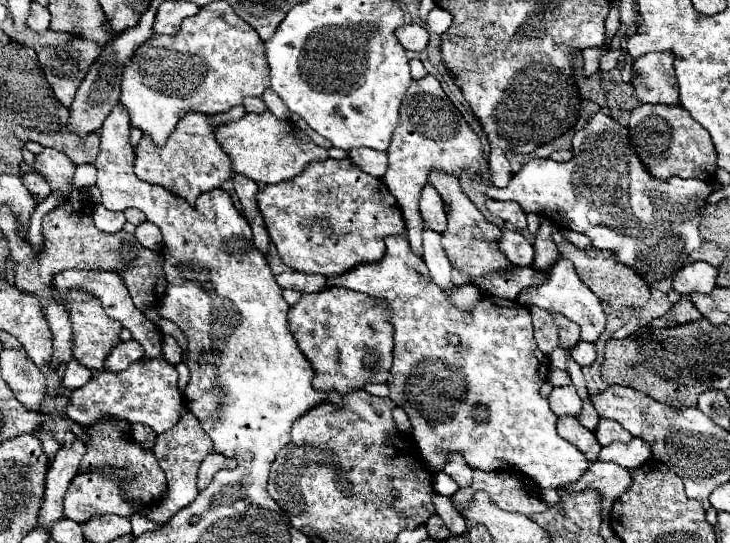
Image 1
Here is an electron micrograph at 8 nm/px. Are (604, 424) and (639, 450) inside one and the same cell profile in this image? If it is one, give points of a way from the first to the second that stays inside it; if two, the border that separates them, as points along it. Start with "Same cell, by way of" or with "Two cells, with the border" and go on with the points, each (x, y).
Two cells, with the border (602, 446), (612, 445), (616, 442), (627, 444), (631, 443), (631, 441), (633, 441), (634, 438)

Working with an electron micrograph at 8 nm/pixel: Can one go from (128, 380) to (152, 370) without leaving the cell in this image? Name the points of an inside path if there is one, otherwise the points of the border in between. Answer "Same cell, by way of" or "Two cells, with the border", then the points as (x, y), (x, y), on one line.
Same cell, by way of (140, 379)

